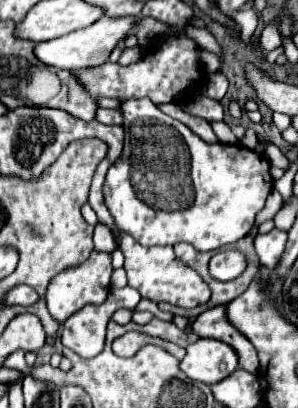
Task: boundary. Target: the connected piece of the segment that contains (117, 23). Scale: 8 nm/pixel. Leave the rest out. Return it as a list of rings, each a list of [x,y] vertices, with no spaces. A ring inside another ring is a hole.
[[[103,16],[97,22],[93,22],[87,28],[81,30],[73,30],[65,36],[47,40],[47,42],[37,42],[33,48],[33,54],[47,66],[55,66],[61,70],[81,70],[81,68],[93,68],[93,66],[101,66],[107,62],[111,50],[117,46],[117,42],[121,42],[127,34],[133,32],[133,26],[139,18],[109,18]]]

